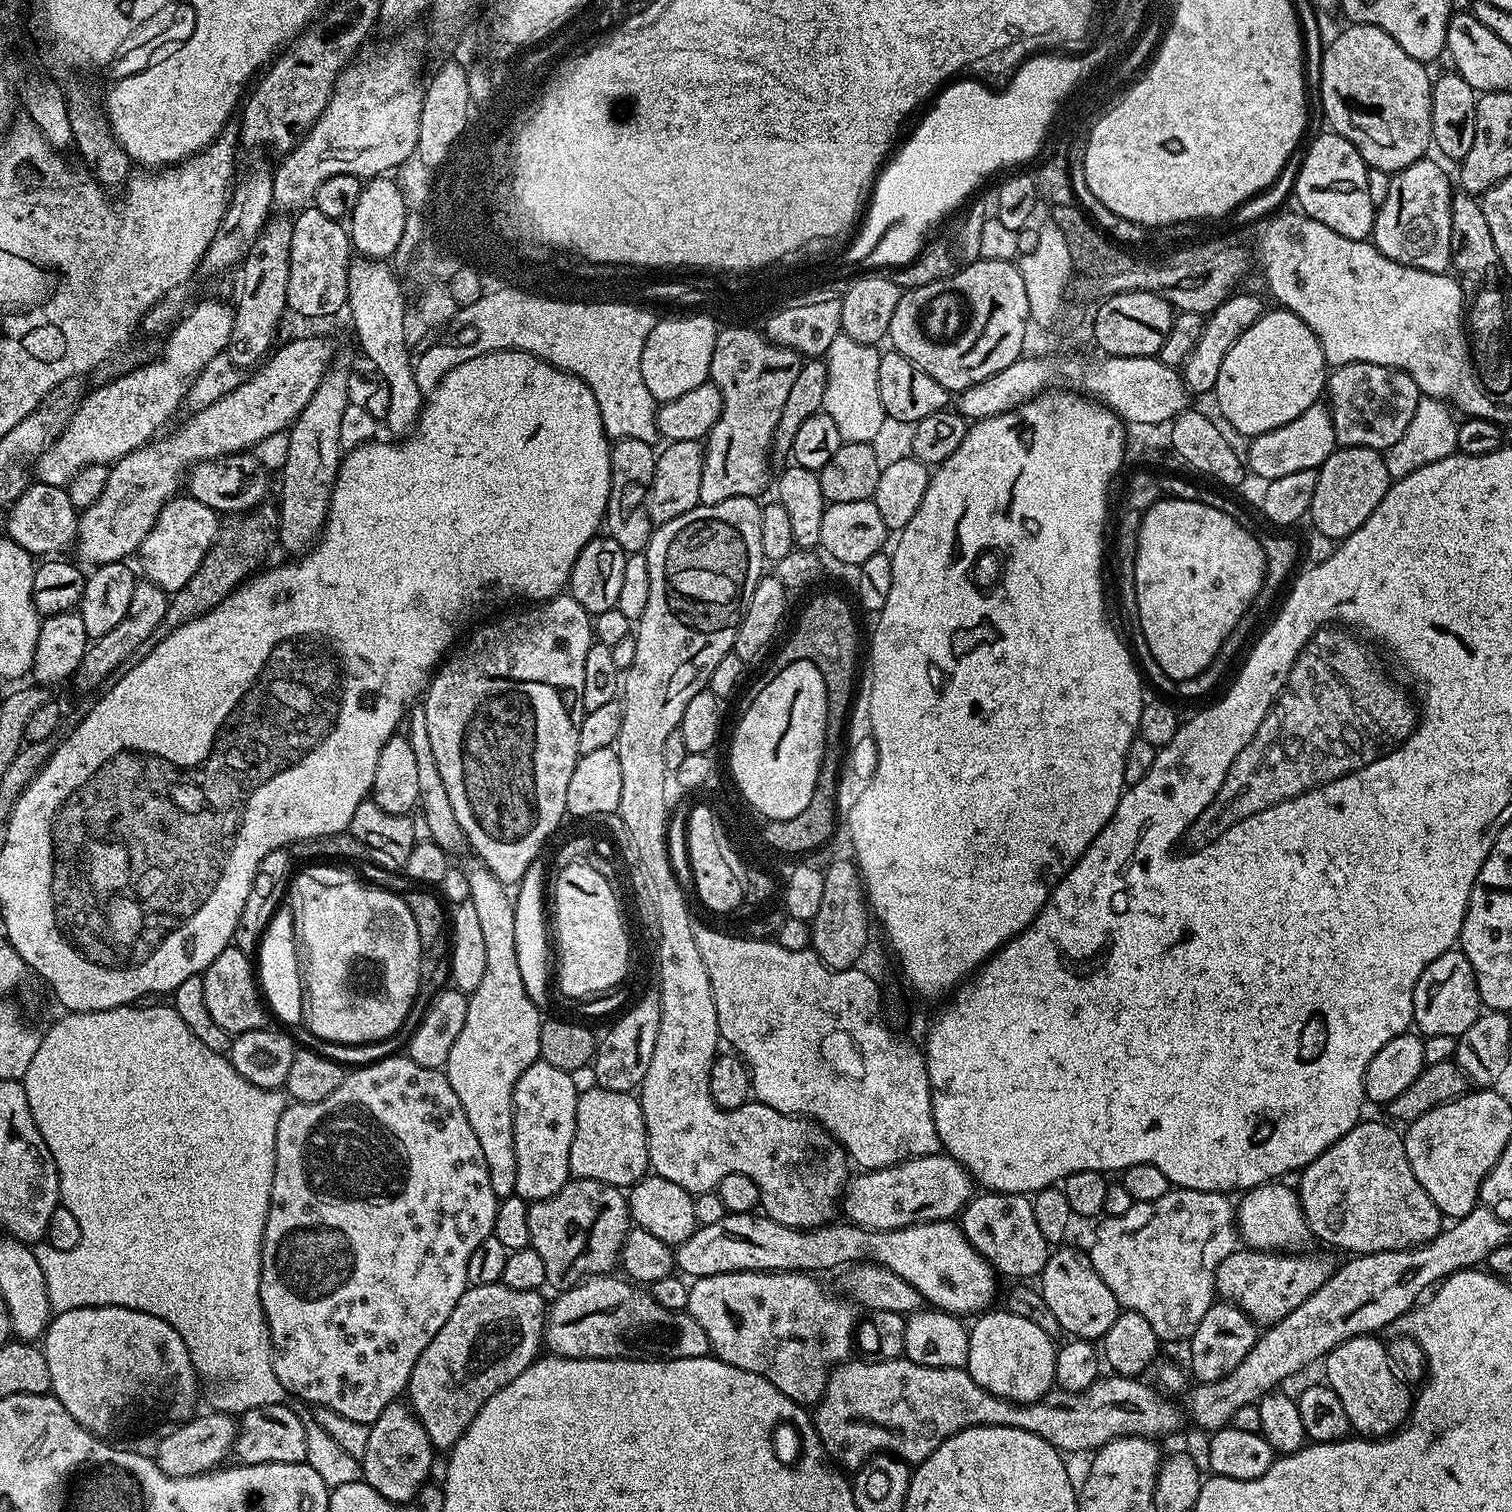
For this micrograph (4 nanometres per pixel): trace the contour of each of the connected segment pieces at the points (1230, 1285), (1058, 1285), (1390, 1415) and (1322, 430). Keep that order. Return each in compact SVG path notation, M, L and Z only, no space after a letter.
M1241 1247L1218 1266L1216 1290L1219 1299L1235 1304L1257 1326L1277 1324L1286 1314L1298 1310L1298 1306L1302 1306L1318 1286L1325 1284L1334 1271L1333 1265L1328 1265L1322 1257L1304 1255L1308 1254L1258 1252L1254 1248Z
M1060 1246L1049 1255L1038 1277L1038 1291L1058 1318L1063 1331L1078 1340L1099 1341L1110 1326L1114 1326L1122 1311L1114 1294L1110 1294L1110 1286L1098 1278L1091 1255L1080 1248Z
M1375 1335L1355 1336L1342 1342L1324 1357L1328 1387L1338 1394L1346 1410L1349 1429L1364 1438L1392 1435L1412 1411L1409 1385L1390 1370L1390 1358L1384 1340Z
M1320 402L1304 410L1294 422L1253 437L1249 444L1248 452L1244 454L1245 465L1249 473L1258 476L1262 482L1270 482L1299 470L1319 469L1338 447L1332 413Z

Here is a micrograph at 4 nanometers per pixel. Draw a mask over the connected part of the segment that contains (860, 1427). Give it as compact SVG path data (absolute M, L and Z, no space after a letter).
M867 1358L849 1359L847 1362L833 1368L832 1375L828 1378L828 1384L824 1387L824 1397L820 1399L820 1403L814 1408L814 1423L816 1433L822 1442L825 1453L829 1457L832 1456L837 1460L835 1463L841 1469L859 1470L863 1464L872 1456L887 1454L896 1457L897 1460L903 1460L909 1466L915 1466L922 1463L926 1458L930 1458L930 1454L934 1450L938 1450L938 1446L942 1446L944 1440L949 1440L954 1434L958 1434L967 1428L981 1428L982 1426L1006 1426L1007 1428L1017 1428L1018 1430L1026 1430L1030 1434L1038 1434L1038 1438L1042 1438L1046 1442L1050 1442L1050 1446L1054 1446L1061 1454L1069 1454L1068 1452L1088 1452L1095 1453L1096 1449L1104 1444L1116 1440L1119 1436L1147 1436L1149 1438L1161 1438L1160 1436L1168 1436L1171 1432L1176 1432L1180 1428L1180 1412L1176 1409L1175 1399L1169 1398L1163 1391L1157 1390L1151 1383L1143 1384L1145 1381L1140 1378L1130 1376L1118 1376L1115 1374L1105 1375L1098 1378L1086 1390L1081 1392L1062 1392L1053 1390L1044 1397L1043 1400L1035 1400L1029 1404L1015 1404L1006 1398L998 1398L994 1394L990 1394L986 1390L982 1390L982 1386L978 1386L974 1382L974 1378L970 1378L970 1374L963 1368L935 1368L934 1366L924 1366L914 1363L907 1358L898 1360L869 1360Z

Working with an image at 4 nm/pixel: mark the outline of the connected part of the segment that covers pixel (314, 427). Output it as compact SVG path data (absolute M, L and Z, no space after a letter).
M329 367L324 381L310 396L310 402L300 417L287 429L288 449L282 469L284 481L280 484L278 544L288 552L303 554L320 539L328 508L332 505L332 487L340 469L342 449L338 429L342 414L350 402L348 372L344 368Z

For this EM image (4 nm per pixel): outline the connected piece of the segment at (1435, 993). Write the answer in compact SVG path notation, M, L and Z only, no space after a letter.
M1453 950L1442 954L1434 958L1434 962L1426 966L1426 970L1422 970L1414 986L1412 1019L1415 1027L1425 1037L1458 1037L1466 1030L1470 1030L1470 1026L1474 1026L1481 1011L1482 1005L1478 994L1478 982L1474 978L1474 966L1470 966L1470 958L1466 958L1464 952Z

